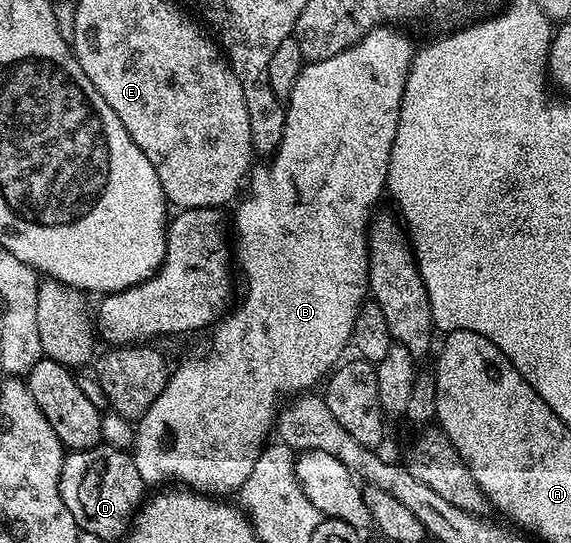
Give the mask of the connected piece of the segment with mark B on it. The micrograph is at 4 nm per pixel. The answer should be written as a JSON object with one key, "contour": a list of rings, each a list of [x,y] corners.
{"contour":[[[393,27],[373,29],[356,45],[339,51],[339,55],[331,55],[331,59],[308,62],[301,70],[299,79],[295,79],[295,91],[291,91],[285,105],[285,126],[281,142],[270,160],[273,162],[263,166],[262,169],[252,170],[247,181],[249,197],[242,196],[236,202],[237,214],[231,217],[231,229],[235,234],[235,261],[236,264],[238,261],[245,268],[245,298],[241,302],[238,300],[225,316],[212,326],[208,334],[209,342],[198,353],[183,358],[181,366],[178,369],[176,366],[170,372],[169,382],[163,387],[159,399],[155,399],[155,403],[147,407],[141,420],[136,422],[132,450],[133,462],[135,467],[139,467],[139,475],[143,475],[146,486],[161,487],[166,483],[176,483],[195,493],[212,495],[218,499],[229,495],[225,493],[236,494],[243,487],[243,483],[247,483],[247,475],[251,475],[251,467],[255,467],[255,459],[259,459],[262,449],[274,432],[279,412],[277,400],[284,393],[293,395],[298,391],[309,391],[314,388],[313,384],[316,381],[324,382],[342,360],[341,352],[345,348],[347,350],[350,348],[355,319],[369,293],[369,223],[374,216],[373,208],[376,207],[377,200],[380,199],[381,193],[383,197],[387,189],[389,156],[391,147],[395,143],[403,91],[415,54],[412,39],[405,33],[396,33],[395,30],[396,28]]]}

